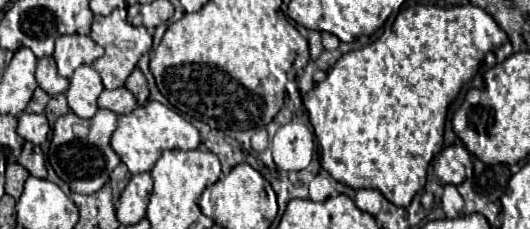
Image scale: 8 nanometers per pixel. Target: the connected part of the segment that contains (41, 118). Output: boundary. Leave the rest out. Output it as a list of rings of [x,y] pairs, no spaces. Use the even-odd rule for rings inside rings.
[[[22,112],[18,116],[18,126],[16,126],[16,132],[28,140],[28,142],[34,142],[34,144],[42,144],[48,136],[48,120],[44,114],[28,114],[28,112]]]

